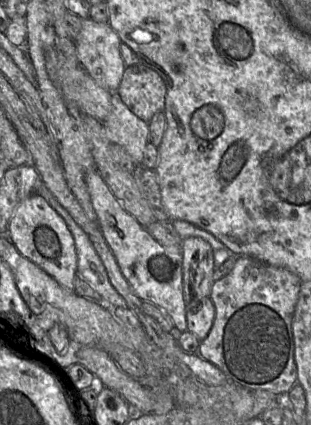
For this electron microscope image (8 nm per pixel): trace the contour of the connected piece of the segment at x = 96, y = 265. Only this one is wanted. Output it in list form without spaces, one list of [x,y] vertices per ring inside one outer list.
[[[41,181],[39,183],[38,193],[64,219],[74,238],[77,254],[77,276],[80,276],[89,283],[108,307],[126,307],[125,300],[112,286],[106,269],[88,235],[61,206],[55,196],[42,185]]]

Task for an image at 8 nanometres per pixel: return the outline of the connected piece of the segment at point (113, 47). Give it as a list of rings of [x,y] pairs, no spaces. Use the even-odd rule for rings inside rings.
[[[89,17],[82,19],[82,26],[74,42],[76,57],[79,64],[101,87],[116,92],[126,65],[122,59],[120,46],[122,44],[118,34],[108,23],[98,23]]]

